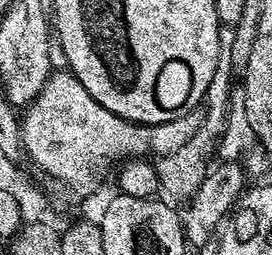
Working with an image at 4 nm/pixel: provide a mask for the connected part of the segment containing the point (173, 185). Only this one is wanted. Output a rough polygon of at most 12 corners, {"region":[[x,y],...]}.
{"region":[[222,26],[216,71],[197,133],[155,166],[160,190],[190,199],[225,127],[235,79],[232,26]]}

